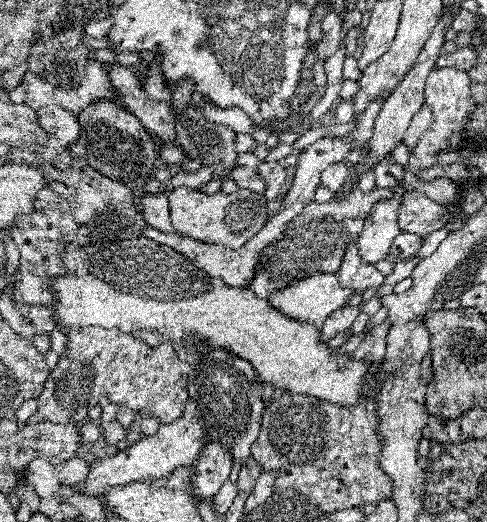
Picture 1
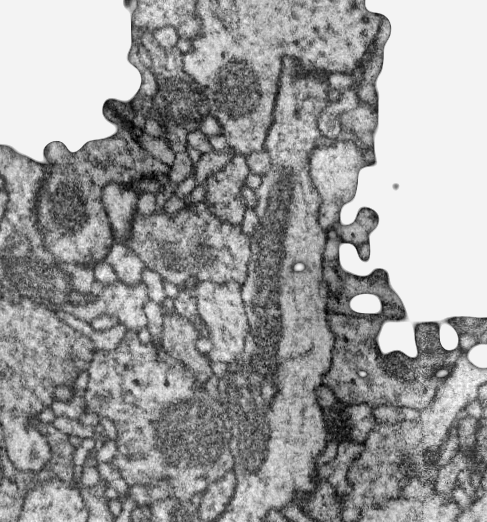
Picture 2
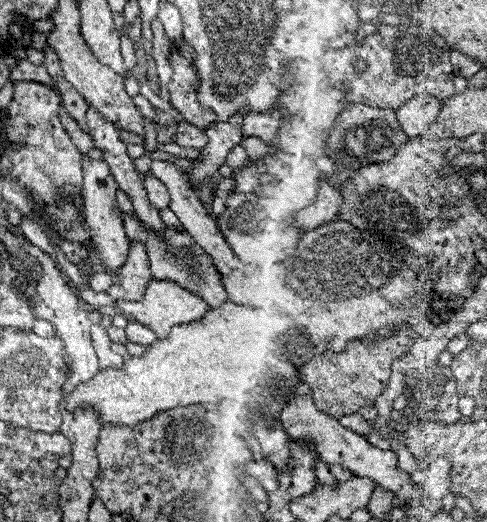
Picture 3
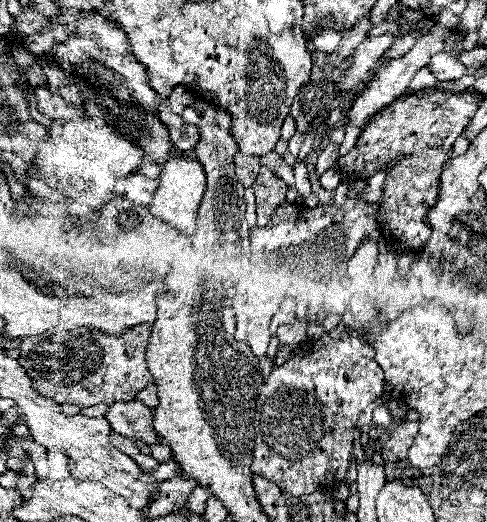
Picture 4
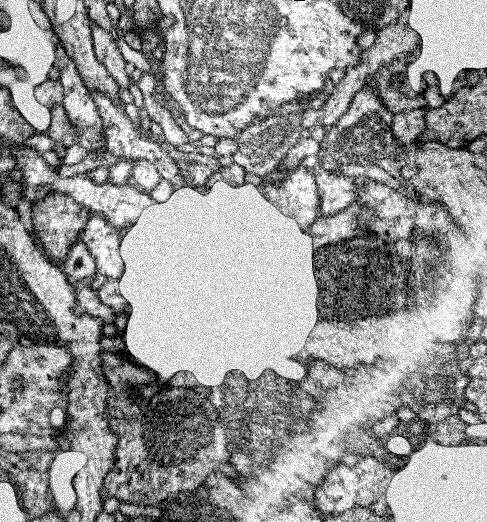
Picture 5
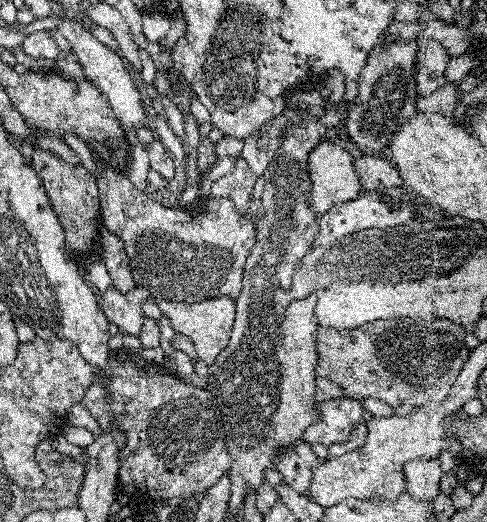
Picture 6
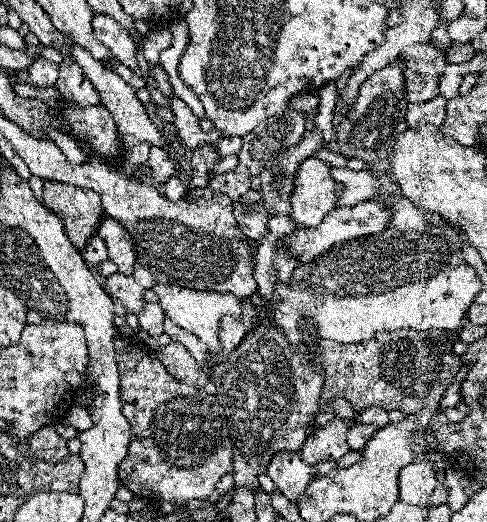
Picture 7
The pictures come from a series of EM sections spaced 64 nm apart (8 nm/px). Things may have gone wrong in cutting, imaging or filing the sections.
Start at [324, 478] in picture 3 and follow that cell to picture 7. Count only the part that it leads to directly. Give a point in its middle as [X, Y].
[330, 443]

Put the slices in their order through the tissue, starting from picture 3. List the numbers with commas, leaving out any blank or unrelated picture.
3, 1, 5, 7, 6, 4, 2

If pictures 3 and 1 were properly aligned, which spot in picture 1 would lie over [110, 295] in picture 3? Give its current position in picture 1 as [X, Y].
[377, 280]

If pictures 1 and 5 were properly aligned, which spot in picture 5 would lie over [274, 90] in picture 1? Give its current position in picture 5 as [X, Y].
[199, 101]

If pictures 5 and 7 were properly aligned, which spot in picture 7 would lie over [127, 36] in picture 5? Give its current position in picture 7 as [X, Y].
[135, 17]

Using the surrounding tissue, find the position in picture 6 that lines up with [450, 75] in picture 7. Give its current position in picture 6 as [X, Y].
[455, 67]

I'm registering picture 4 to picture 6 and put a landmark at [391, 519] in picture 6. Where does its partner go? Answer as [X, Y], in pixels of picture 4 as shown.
[84, 508]

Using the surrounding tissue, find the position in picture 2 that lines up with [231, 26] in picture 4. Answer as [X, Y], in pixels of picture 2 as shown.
[278, 18]

